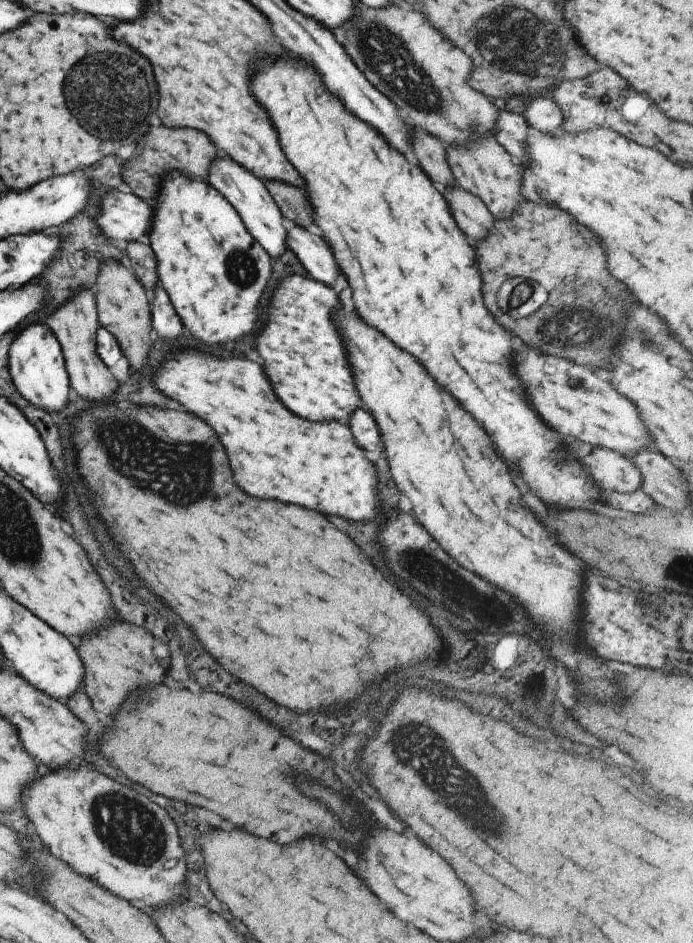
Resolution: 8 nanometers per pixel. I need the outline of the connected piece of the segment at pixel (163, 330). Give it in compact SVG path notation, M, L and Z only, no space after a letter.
M157 282L152 288L152 292L148 291L147 296L150 304L150 321L158 337L161 340L178 340L179 335L183 332L183 326L163 287Z

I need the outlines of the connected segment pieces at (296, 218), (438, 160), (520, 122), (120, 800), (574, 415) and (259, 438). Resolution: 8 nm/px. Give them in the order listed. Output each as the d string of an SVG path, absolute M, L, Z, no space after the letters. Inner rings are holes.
M261 180L267 192L271 195L273 202L277 205L286 223L301 225L307 232L322 237L321 230L311 222L311 206L305 198L305 194L285 182L277 180Z
M413 127L411 136L411 150L419 162L419 166L425 170L425 174L443 186L454 184L452 174L446 161L444 143L431 134L416 132Z
M505 109L497 110L496 127L494 128L495 140L514 158L523 165L528 164L526 150L527 124L522 115L509 112Z
M69 763L39 776L25 792L21 792L21 804L35 826L35 834L41 838L47 850L69 864L77 874L95 878L105 890L121 896L125 900L143 900L147 908L157 908L173 903L179 898L179 888L185 878L183 850L179 846L179 836L175 832L169 816L145 796L133 792L119 782L105 778L103 774L85 768L81 764ZM167 858L179 858L169 866Z
M529 346L513 356L513 364L517 364L517 378L521 380L523 392L529 398L529 406L533 388L535 412L555 432L577 438L589 446L615 450L623 456L632 455L641 449L653 449L650 434L633 403L621 396L607 381L593 374L591 368L566 358L545 356Z
M183 349L178 353L167 353L162 358L162 361L154 371L153 382L165 397L177 400L183 408L187 408L187 412L197 414L201 420L205 420L205 422L215 430L215 434L219 436L219 440L221 440L221 444L223 444L223 448L225 448L227 460L229 460L229 464L231 464L231 472L233 472L235 484L237 484L243 492L247 492L249 496L273 498L273 500L289 502L289 504L293 502L293 504L299 504L299 506L305 506L305 508L311 508L311 510L317 510L317 512L323 512L323 514L335 514L335 516L341 516L341 518L347 518L347 520L355 520L355 522L371 520L371 518L377 516L379 508L377 508L377 504L375 504L375 490L378 490L375 467L367 458L363 458L363 454L365 453L353 442L351 431L345 422L303 420L303 418L291 414L291 412L285 410L283 404L273 396L273 390L271 390L269 382L265 380L263 370L261 370L255 362L251 362L249 358L227 358L227 360L223 358L223 360L221 360L221 358L215 358L213 354L203 354L203 352Z

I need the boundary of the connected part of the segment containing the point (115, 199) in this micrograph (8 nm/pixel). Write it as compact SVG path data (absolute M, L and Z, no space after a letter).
M110 189L99 200L94 224L108 240L146 241L151 214L148 203L133 193Z

